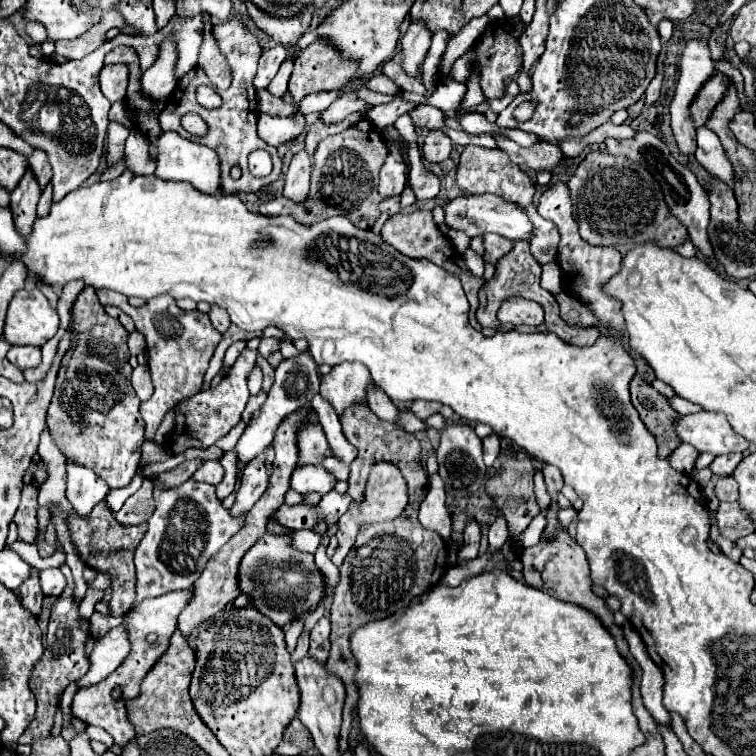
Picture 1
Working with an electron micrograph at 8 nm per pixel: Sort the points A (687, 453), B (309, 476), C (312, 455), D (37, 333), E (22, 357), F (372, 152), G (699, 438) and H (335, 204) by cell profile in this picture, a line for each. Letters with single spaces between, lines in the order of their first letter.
A
B
C
D
E
F H
G

